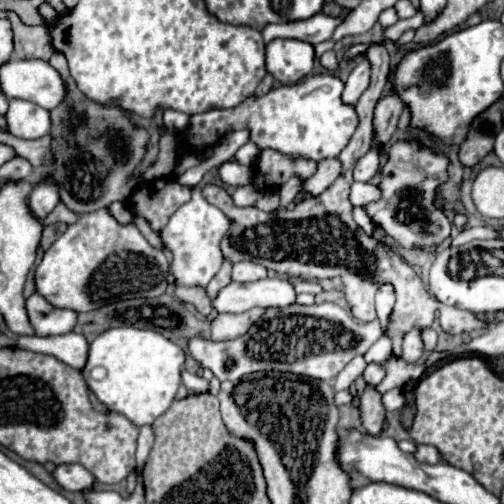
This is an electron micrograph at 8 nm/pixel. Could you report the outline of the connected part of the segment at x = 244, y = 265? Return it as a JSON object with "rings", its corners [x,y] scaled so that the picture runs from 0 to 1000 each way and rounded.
{"rings":[[[476,520],[476,524],[464,524],[464,532],[460,532],[464,560],[508,560],[528,548],[532,548],[528,532],[516,524],[504,524],[504,520]]]}

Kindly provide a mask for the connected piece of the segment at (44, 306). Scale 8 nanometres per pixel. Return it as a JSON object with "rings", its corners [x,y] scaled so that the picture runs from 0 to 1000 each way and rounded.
{"rings":[[[67,579],[52,595],[52,615],[63,651],[75,667],[103,667],[103,663],[131,663],[151,643],[151,619],[135,611],[103,607],[87,587]]]}

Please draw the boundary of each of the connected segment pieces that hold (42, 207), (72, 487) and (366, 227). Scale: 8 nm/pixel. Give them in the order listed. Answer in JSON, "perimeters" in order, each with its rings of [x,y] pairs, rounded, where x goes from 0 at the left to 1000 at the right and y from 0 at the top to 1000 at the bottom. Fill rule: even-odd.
{"perimeters":[[[[79,361],[75,369],[67,369],[60,393],[56,393],[56,409],[60,409],[60,421],[75,433],[75,437],[87,437],[91,425],[103,421],[103,413],[115,405],[115,377],[111,377],[111,365],[103,361]]],[[[123,921],[103,944],[135,976],[167,976],[190,956],[183,937],[175,937],[163,921]]],[[[702,413],[702,437],[706,437],[706,444],[710,444],[730,468],[742,464],[742,444],[738,444],[738,437],[730,433],[730,425],[726,425],[718,413]]]]}

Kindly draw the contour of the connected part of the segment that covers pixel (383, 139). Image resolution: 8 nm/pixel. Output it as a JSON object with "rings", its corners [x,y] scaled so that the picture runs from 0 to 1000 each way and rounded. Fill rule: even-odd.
{"rings":[[[766,187],[746,206],[742,238],[738,238],[738,250],[742,250],[742,286],[746,290],[762,290],[778,274],[798,218],[802,218],[802,210],[798,210],[794,194],[782,190],[782,187]]]}

